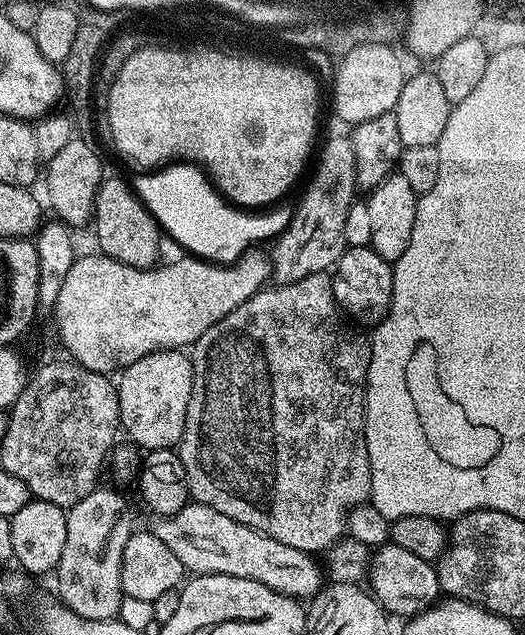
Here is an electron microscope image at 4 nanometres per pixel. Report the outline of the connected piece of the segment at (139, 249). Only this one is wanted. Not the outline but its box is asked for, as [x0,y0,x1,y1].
[94,178,162,267]

